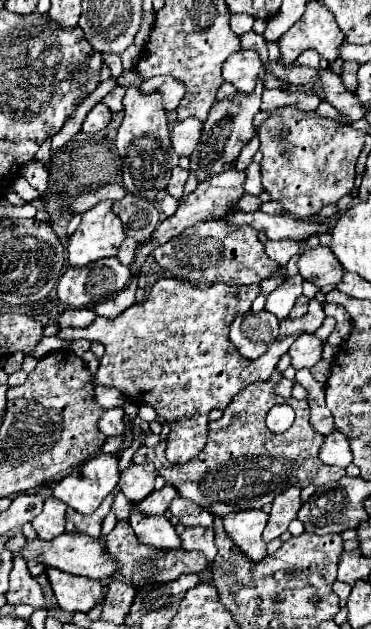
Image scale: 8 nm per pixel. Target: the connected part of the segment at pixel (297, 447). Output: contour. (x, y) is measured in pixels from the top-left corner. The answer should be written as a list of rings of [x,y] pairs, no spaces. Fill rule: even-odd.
[[[275,371],[269,381],[257,381],[233,399],[219,421],[209,423],[209,441],[201,455],[185,465],[171,465],[165,459],[165,441],[157,443],[155,447],[139,447],[131,459],[131,463],[153,463],[157,473],[171,483],[181,497],[203,505],[213,515],[229,515],[233,511],[245,509],[261,509],[263,505],[271,503],[277,495],[281,495],[289,485],[315,485],[321,487],[331,481],[339,481],[345,475],[341,467],[329,467],[319,459],[319,447],[325,439],[321,433],[313,431],[309,425],[309,403],[277,397],[273,393],[275,385],[279,383],[281,373]],[[287,403],[295,409],[295,423],[289,431],[275,435],[265,427],[267,411],[277,405]]]

